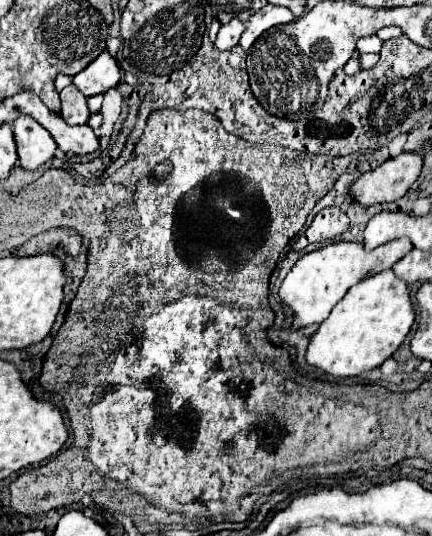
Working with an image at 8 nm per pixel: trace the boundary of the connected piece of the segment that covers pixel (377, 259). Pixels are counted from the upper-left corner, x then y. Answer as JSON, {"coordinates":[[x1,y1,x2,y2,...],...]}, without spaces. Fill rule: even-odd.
{"coordinates":[[398,239,376,247,374,251,366,253,362,243,346,243,336,241,312,253,306,253,298,259,298,263,290,269,286,279,280,285,280,299,292,311,292,331,320,325,332,311,332,307,346,295,346,291,362,281,368,275,376,275,384,269,390,269,396,261,400,261,408,251,412,251,412,243,408,239]]}

